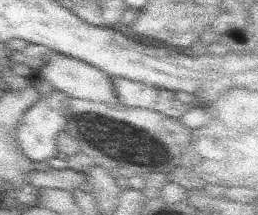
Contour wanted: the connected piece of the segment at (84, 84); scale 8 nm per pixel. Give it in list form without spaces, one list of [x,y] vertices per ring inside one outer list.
[[[53,53],[36,77],[48,79],[54,89],[64,91],[72,98],[119,104],[115,82],[108,73],[63,54]]]

